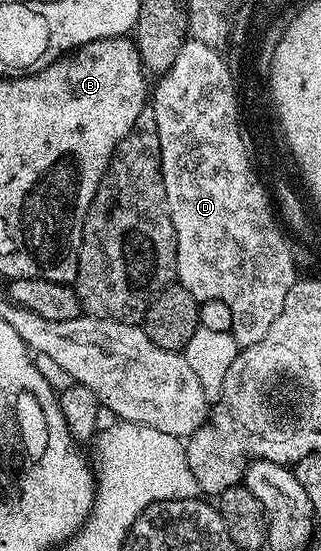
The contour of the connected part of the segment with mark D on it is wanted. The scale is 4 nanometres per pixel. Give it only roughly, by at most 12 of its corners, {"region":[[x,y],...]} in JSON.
{"region":[[221,50],[151,90],[176,281],[263,340],[291,260]]}

